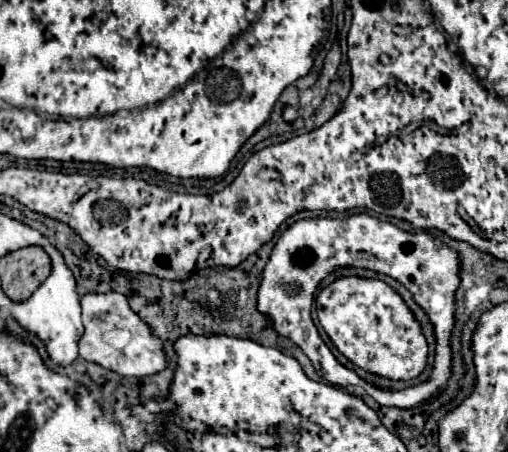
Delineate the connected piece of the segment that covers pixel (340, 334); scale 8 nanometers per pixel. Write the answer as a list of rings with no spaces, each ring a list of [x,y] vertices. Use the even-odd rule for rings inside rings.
[[[354,276],[340,278],[318,294],[316,308],[322,328],[352,364],[392,380],[410,380],[424,370],[428,356],[426,338],[404,300],[388,284]]]

